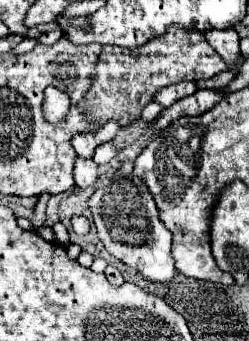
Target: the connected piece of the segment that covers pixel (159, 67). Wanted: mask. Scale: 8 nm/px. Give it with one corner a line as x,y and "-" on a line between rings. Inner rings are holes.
169,26
167,32
159,38
153,38
151,42
147,42
145,46
139,48
128,49
120,46
103,46
101,54
99,54
99,62
91,74
91,88
85,92
83,100
79,102
79,110
87,116
93,118
93,122
99,124
107,124
109,120
119,122
121,128
133,124
139,120
141,110
153,100
153,96
157,94
157,90
177,84
181,80
207,80
219,72
229,70
229,66
223,62
223,58
215,52
215,48
205,40
205,34
199,30
191,30
191,28
183,28
183,26

